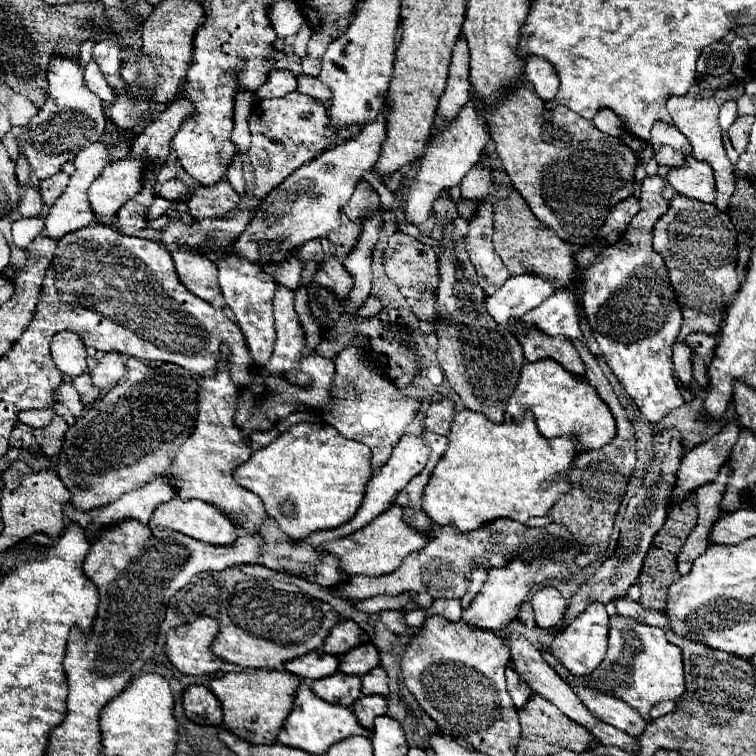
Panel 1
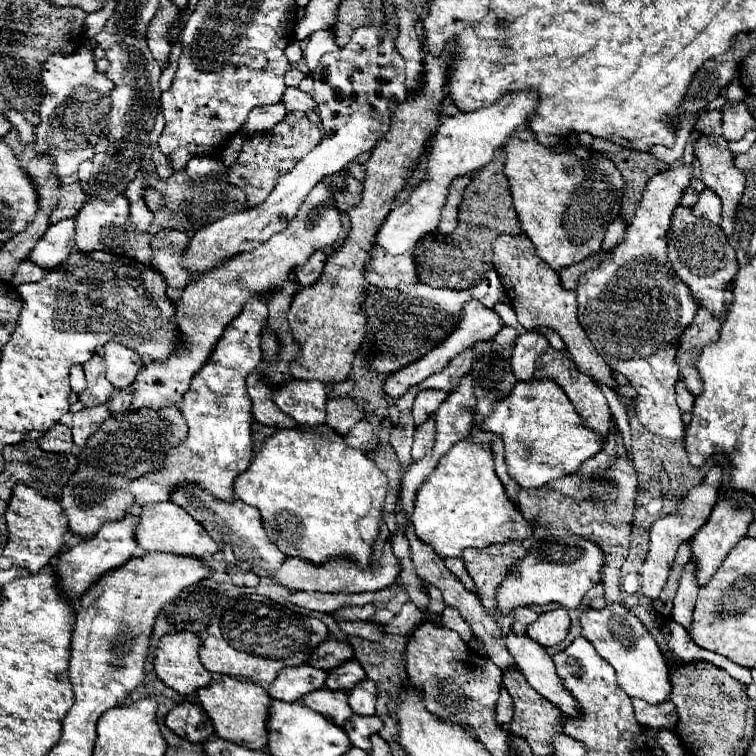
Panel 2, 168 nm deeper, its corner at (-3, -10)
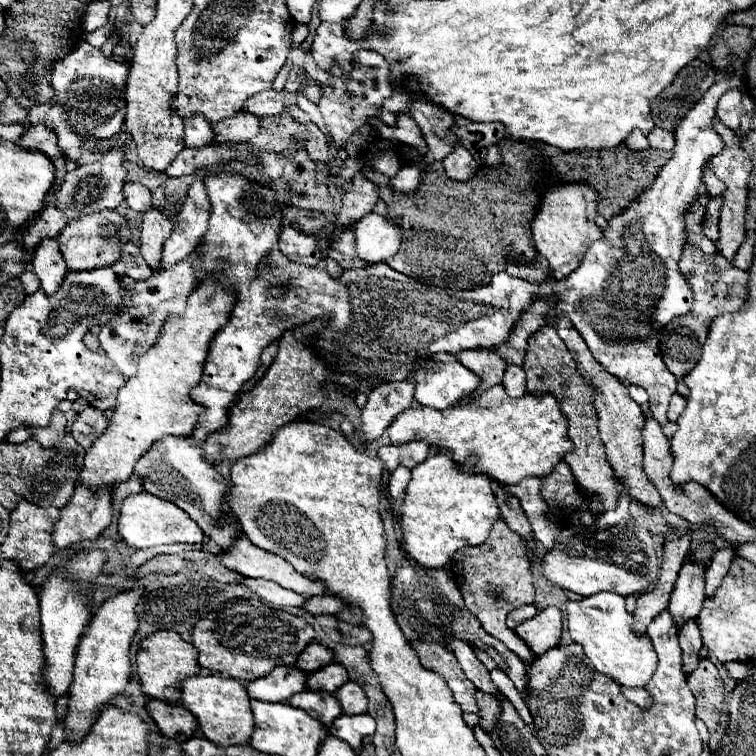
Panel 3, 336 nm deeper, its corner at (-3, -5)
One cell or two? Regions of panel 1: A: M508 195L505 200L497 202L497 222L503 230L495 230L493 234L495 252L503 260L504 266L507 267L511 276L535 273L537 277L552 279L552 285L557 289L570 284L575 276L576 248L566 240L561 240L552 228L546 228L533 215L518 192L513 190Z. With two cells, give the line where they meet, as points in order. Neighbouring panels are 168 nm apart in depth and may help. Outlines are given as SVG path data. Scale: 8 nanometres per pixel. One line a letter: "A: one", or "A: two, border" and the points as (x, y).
A: one

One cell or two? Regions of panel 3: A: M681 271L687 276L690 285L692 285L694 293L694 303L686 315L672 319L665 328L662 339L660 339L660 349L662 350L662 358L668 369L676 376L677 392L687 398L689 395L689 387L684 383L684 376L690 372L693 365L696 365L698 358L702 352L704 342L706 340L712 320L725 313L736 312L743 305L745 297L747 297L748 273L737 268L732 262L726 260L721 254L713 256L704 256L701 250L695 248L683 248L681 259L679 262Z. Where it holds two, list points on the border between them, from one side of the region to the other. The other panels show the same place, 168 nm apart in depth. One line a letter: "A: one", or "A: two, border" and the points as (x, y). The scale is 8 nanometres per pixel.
A: one

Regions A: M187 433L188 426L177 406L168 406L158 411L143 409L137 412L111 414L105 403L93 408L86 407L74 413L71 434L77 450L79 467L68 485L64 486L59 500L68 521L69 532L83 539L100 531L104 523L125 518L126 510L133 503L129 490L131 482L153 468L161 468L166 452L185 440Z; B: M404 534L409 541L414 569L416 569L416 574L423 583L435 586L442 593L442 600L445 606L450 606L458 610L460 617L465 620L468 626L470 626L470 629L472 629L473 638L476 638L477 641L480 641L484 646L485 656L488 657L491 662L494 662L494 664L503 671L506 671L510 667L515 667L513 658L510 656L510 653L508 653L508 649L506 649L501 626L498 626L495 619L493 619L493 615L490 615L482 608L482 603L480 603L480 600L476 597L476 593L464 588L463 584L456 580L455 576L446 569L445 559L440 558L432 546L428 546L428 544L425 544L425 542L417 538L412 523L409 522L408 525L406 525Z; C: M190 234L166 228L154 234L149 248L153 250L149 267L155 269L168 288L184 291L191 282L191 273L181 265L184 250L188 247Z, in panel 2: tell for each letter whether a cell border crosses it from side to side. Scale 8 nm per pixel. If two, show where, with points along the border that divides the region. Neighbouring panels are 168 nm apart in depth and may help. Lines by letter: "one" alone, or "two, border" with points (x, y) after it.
A: two, border (112, 415), (87, 440), (85, 445), (77, 450)
B: one
C: one

